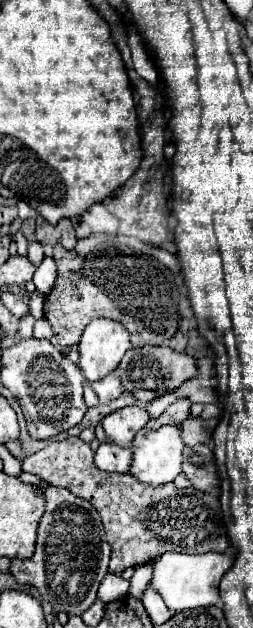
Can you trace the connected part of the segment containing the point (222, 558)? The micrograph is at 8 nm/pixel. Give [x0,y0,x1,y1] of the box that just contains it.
[150,552,234,612]

